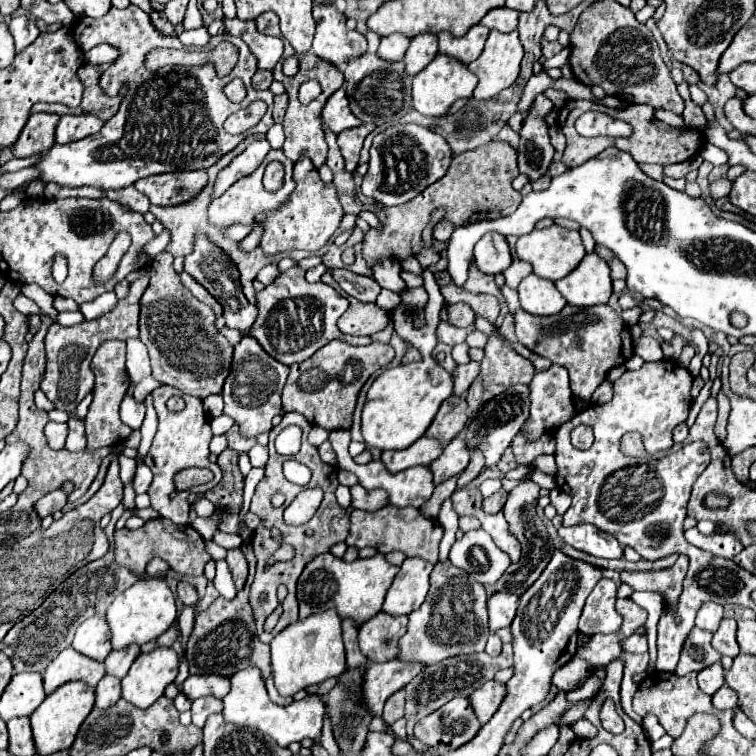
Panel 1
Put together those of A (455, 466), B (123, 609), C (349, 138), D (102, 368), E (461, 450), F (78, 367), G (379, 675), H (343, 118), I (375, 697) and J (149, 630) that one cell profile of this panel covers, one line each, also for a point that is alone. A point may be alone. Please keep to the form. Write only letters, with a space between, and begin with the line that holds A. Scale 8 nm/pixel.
A E
B J
C
D
F
G I
H

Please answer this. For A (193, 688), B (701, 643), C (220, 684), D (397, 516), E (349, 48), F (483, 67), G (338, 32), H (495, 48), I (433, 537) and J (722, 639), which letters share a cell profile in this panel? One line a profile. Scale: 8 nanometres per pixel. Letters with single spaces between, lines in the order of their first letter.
A C
B
D I
E G
F H
J

